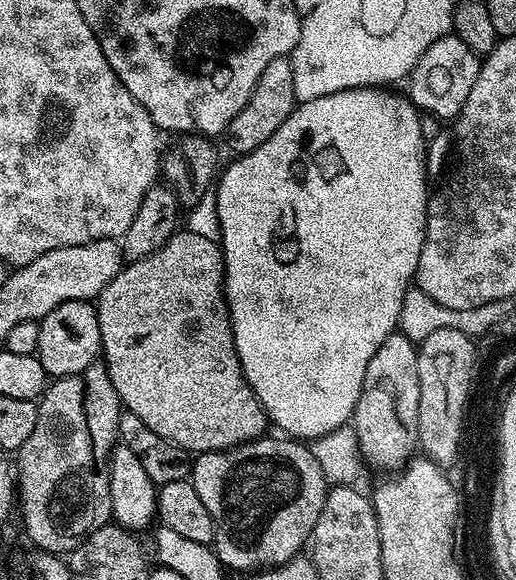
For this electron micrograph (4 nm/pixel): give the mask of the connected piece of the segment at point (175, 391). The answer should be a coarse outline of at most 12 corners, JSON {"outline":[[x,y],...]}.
{"outline":[[176,230],[94,300],[120,404],[189,453],[269,427],[223,249]]}

